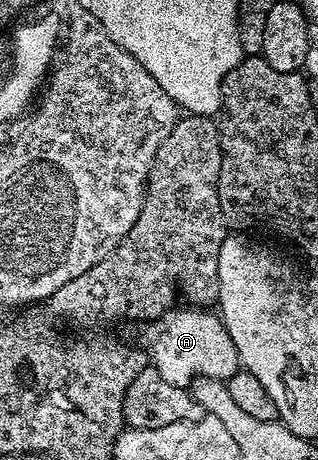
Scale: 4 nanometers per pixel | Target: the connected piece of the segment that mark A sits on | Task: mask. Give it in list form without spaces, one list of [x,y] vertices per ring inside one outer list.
[[[172,308],[163,315],[163,327],[151,338],[149,362],[154,373],[159,374],[165,382],[181,387],[200,378],[212,378],[218,382],[226,382],[228,378],[232,378],[241,369],[239,353],[222,317],[207,308],[179,309]]]

